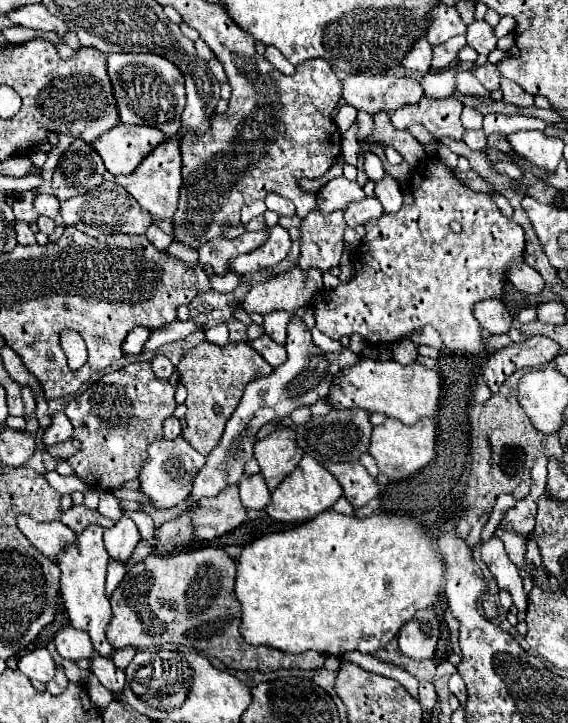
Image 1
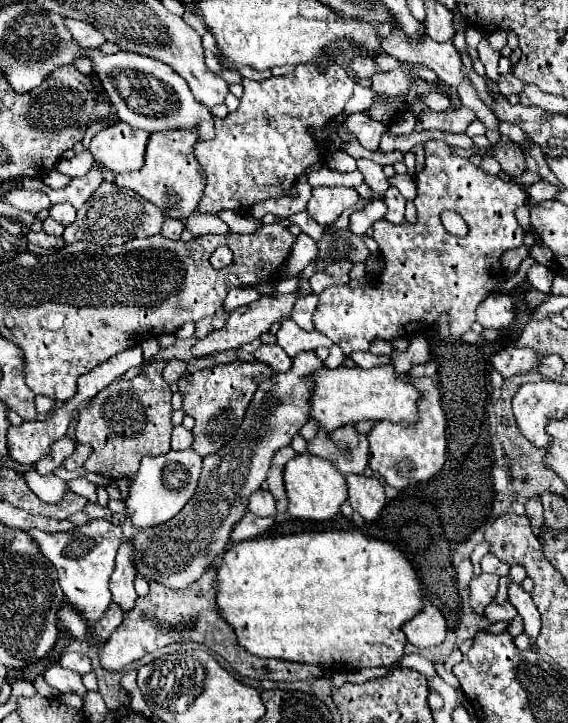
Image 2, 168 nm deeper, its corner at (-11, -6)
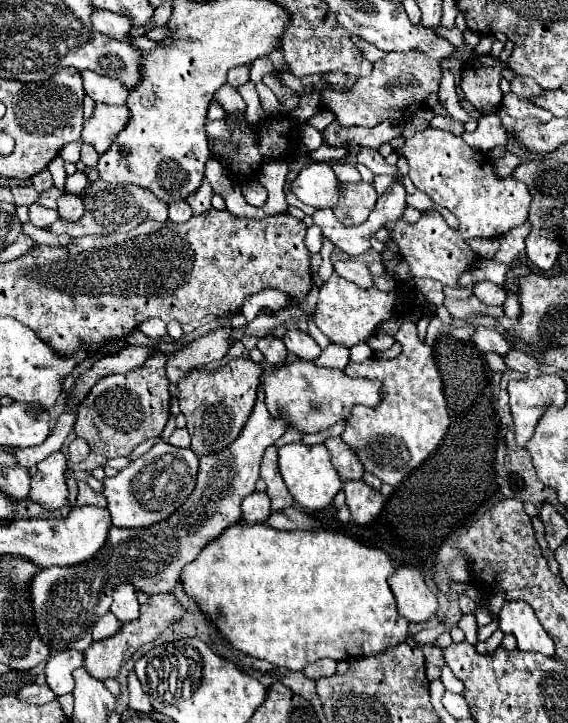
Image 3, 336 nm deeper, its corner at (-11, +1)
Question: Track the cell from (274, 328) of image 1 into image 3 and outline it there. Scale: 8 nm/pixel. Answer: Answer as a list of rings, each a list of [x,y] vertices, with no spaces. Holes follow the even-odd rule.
[[[289,329],[283,341],[287,345],[287,351],[297,355],[299,359],[317,359],[321,353],[321,347],[317,345],[317,341],[309,333],[299,329]]]

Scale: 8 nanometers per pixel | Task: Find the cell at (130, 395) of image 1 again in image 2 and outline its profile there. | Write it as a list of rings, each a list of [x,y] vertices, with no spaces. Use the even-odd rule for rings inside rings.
[[[151,362],[133,380],[115,380],[103,388],[91,402],[81,408],[77,422],[77,442],[89,444],[93,448],[85,462],[89,472],[107,476],[111,480],[137,474],[143,456],[165,454],[171,450],[171,390],[163,380],[161,372],[165,362]]]

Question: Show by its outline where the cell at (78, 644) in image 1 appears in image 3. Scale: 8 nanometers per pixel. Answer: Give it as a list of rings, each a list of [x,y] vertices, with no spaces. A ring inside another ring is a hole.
[[[59,651],[53,657],[49,657],[47,667],[45,667],[45,675],[47,675],[47,685],[51,687],[51,691],[59,697],[65,693],[73,691],[73,669],[83,665],[83,653],[81,651]]]

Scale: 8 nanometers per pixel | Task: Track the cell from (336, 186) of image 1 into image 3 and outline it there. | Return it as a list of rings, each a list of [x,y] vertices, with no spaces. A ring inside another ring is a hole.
[[[311,163],[293,181],[293,193],[299,201],[315,209],[333,209],[339,199],[339,179],[327,163]]]

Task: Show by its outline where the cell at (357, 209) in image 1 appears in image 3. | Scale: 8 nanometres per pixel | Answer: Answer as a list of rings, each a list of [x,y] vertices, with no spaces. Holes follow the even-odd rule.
[[[349,183],[341,185],[341,197],[333,213],[343,225],[359,225],[367,221],[371,209],[377,203],[377,191],[371,183]]]

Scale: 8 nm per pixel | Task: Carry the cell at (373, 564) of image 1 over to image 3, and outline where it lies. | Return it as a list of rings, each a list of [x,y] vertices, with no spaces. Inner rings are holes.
[[[239,521],[235,525],[231,525],[219,539],[215,539],[213,543],[209,543],[201,555],[189,563],[183,569],[183,585],[187,595],[191,595],[201,611],[207,611],[211,615],[211,619],[217,623],[221,635],[231,641],[231,645],[251,657],[257,659],[265,659],[273,665],[279,667],[287,667],[291,671],[301,671],[305,669],[309,663],[319,661],[319,659],[333,659],[333,661],[353,661],[353,659],[361,659],[367,655],[379,655],[399,643],[403,643],[407,639],[407,621],[397,613],[397,603],[395,597],[389,589],[387,579],[391,577],[391,573],[395,573],[395,565],[391,561],[391,557],[377,547],[367,547],[367,545],[359,545],[355,539],[347,537],[345,533],[335,533],[335,531],[275,531],[263,523],[245,523]]]

